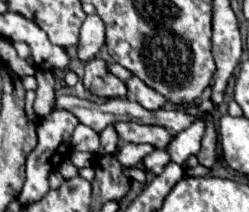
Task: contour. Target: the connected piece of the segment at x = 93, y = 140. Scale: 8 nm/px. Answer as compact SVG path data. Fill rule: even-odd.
M78 124L78 126L76 126L76 132L72 134L70 144L72 144L74 150L96 154L98 148L100 148L100 134L98 134L96 130L88 128L86 124Z

